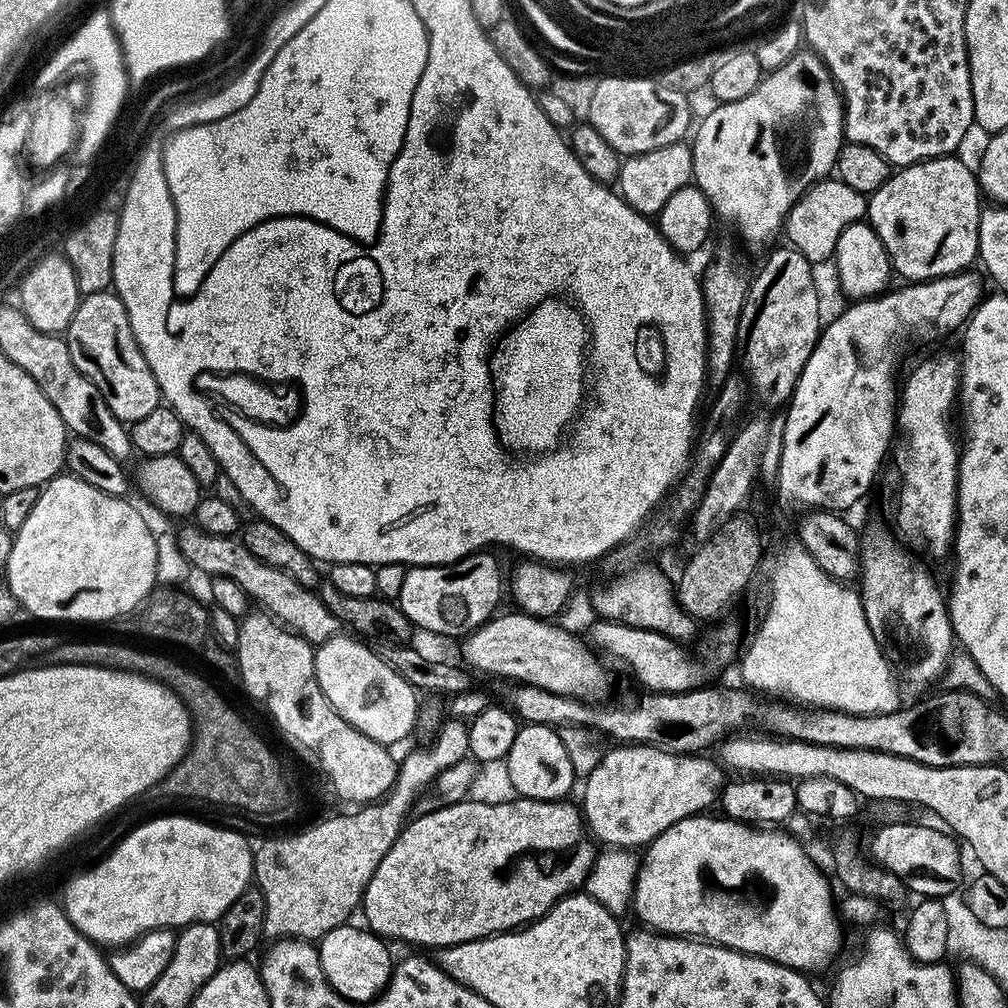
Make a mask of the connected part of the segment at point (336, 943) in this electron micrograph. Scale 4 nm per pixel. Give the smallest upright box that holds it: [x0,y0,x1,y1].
[318,923,394,1005]

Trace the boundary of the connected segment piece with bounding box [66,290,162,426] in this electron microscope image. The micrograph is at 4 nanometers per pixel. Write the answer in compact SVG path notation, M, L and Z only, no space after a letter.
M112 290L90 294L83 297L80 305L74 310L74 318L70 318L66 329L66 339L70 346L70 358L74 358L74 366L98 386L102 398L106 398L106 406L114 410L114 414L126 426L133 426L141 420L147 421L152 413L161 407L162 397L160 387L134 338L130 318L127 316L126 306Z

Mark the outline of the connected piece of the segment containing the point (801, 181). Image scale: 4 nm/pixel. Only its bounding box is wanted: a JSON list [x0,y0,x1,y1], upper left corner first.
[690,50,846,244]

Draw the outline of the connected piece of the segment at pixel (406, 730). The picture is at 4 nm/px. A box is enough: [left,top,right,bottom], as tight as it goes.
[315,634,417,746]

